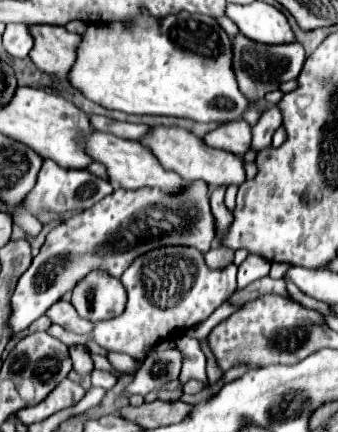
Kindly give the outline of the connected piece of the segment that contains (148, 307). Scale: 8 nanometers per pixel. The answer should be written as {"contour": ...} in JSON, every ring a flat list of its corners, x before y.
{"contour":[[162,247,138,257,138,261,134,261,134,265,130,265,122,275,122,285,128,293,124,313,96,323,92,335,78,337,76,333,70,333,54,323,46,329,46,333,64,345,84,345,88,339,94,339,108,351,128,353,138,359,146,345,174,339,196,323,208,319,224,301,228,301,236,291,236,265,228,265,222,271,212,271,206,267,204,255,198,253,198,249]]}

